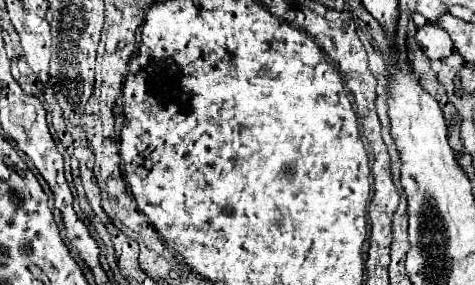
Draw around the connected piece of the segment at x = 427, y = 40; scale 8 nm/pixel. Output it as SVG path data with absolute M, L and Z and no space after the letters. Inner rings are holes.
M427 23L427 25L419 27L415 39L429 59L443 61L445 57L449 57L453 53L453 41L439 25Z

